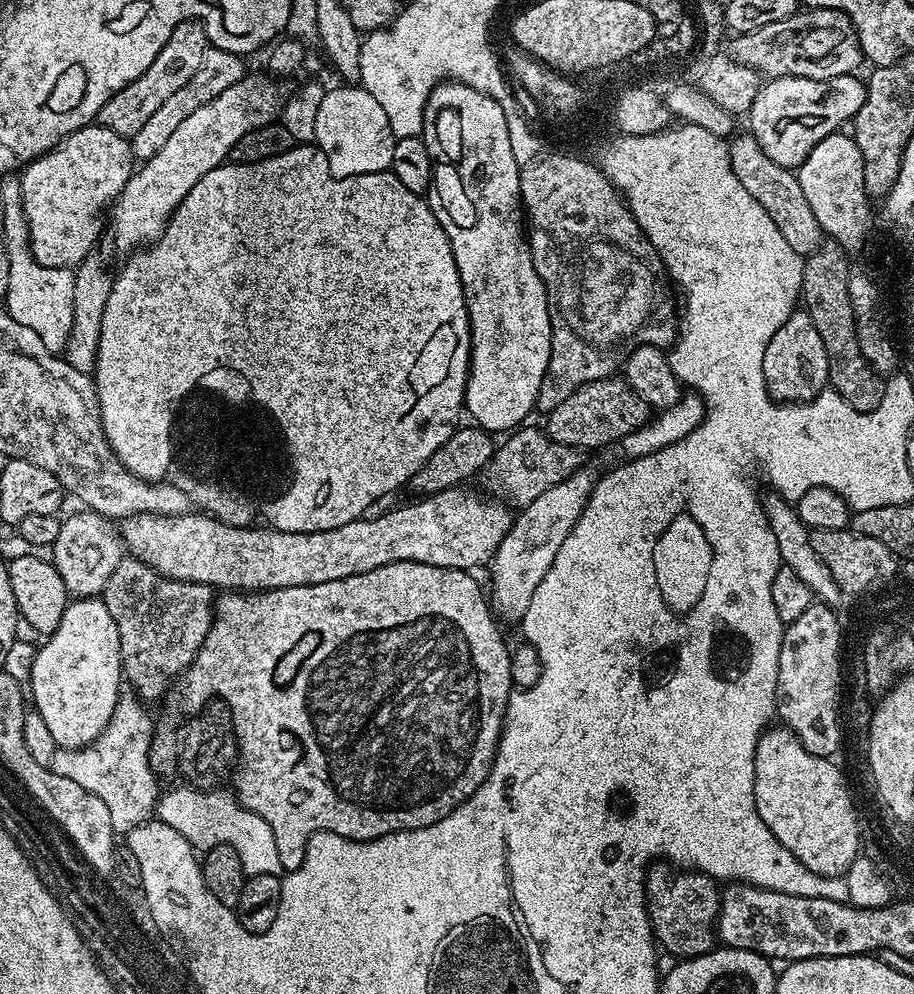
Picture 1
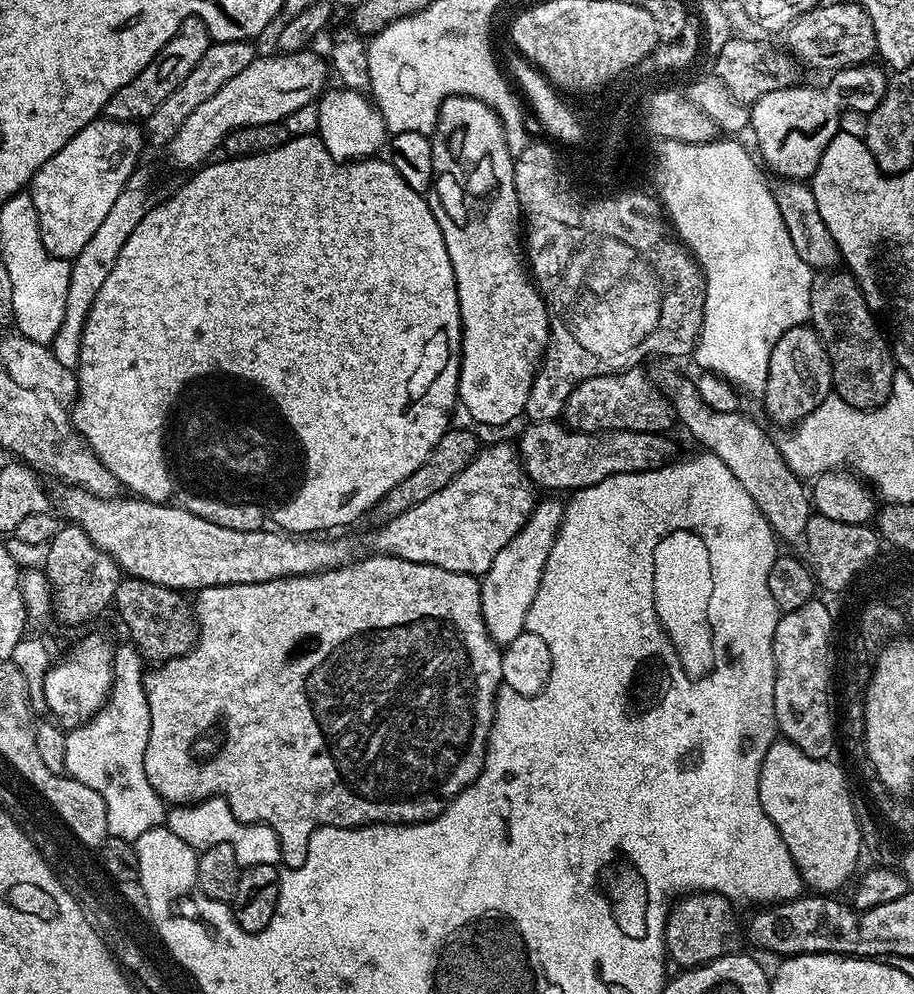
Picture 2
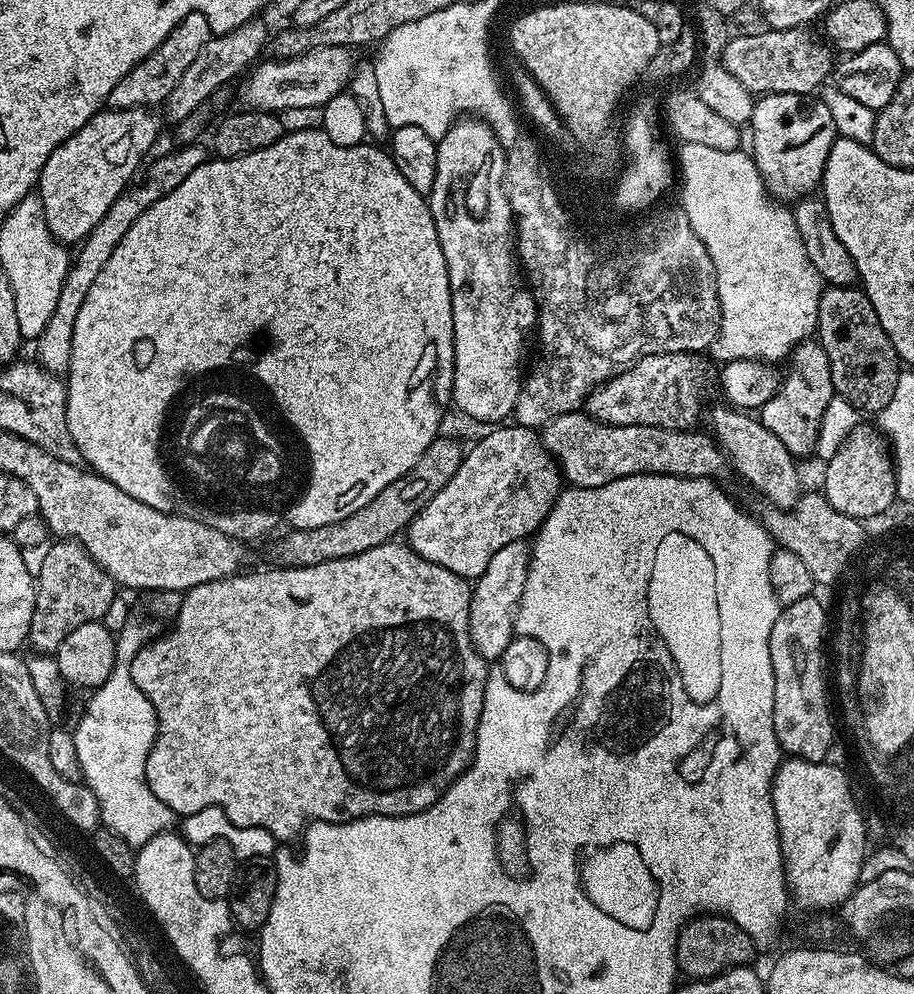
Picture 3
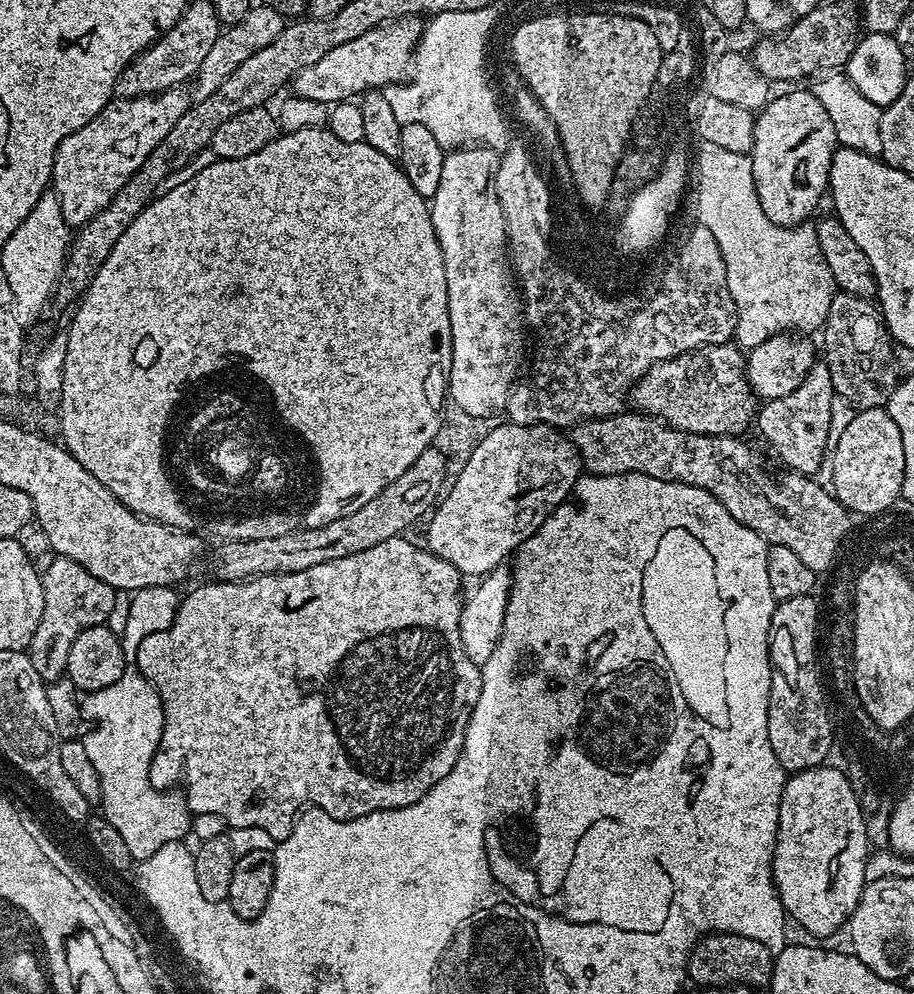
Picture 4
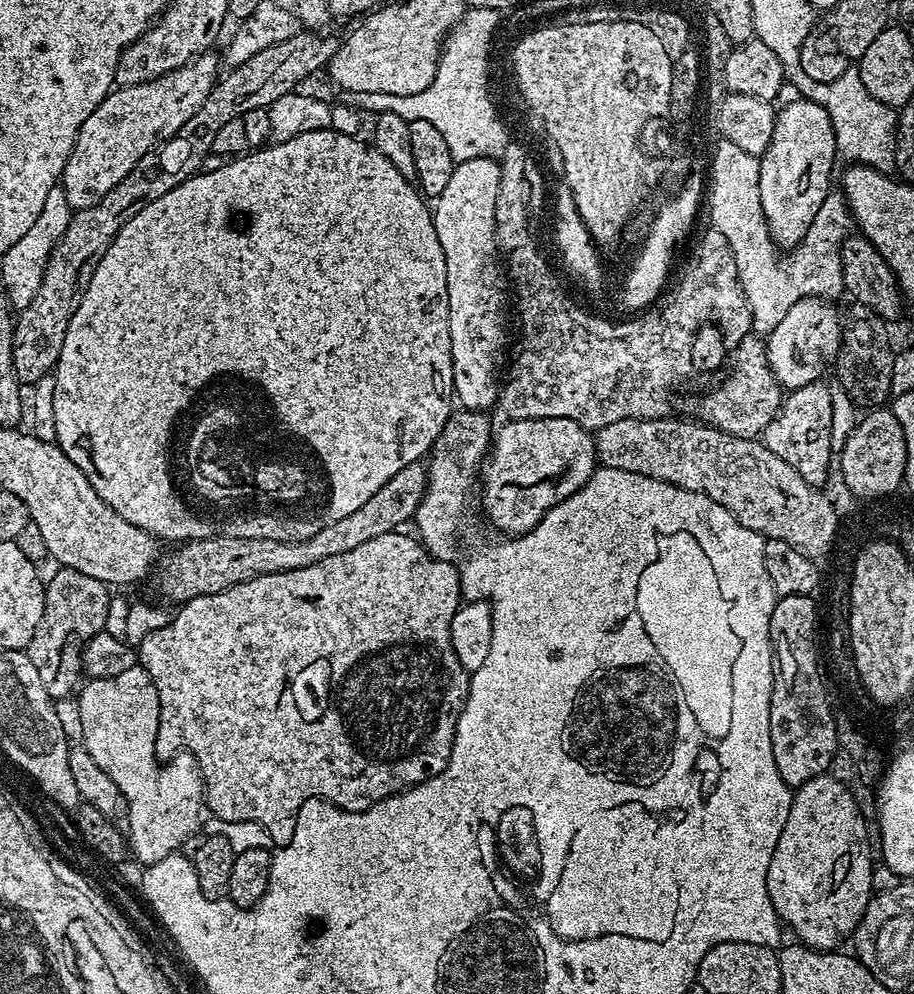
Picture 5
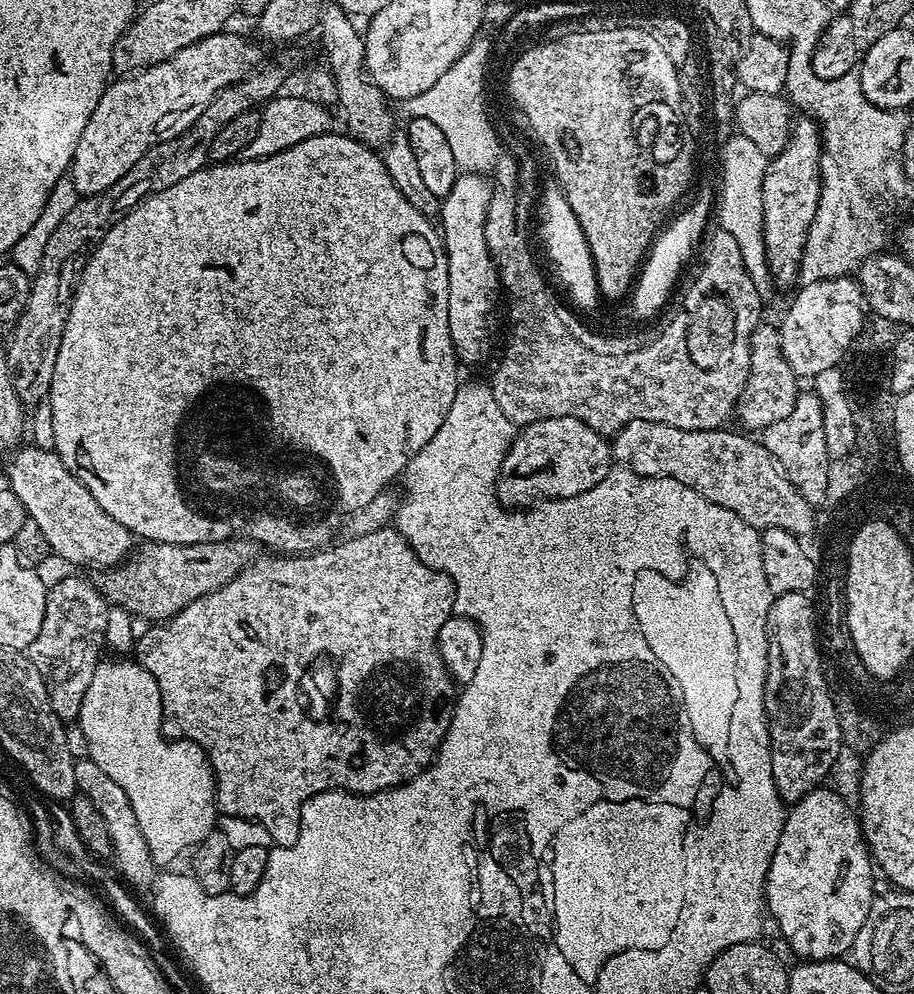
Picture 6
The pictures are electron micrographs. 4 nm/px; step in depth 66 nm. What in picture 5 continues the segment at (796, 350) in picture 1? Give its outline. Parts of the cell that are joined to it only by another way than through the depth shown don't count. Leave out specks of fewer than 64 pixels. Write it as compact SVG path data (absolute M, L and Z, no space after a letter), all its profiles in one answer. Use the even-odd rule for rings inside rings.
M823 379L810 382L801 388L793 388L781 399L778 414L762 433L762 443L786 466L794 466L808 484L824 486L828 468L834 463L830 446L831 434L831 387Z

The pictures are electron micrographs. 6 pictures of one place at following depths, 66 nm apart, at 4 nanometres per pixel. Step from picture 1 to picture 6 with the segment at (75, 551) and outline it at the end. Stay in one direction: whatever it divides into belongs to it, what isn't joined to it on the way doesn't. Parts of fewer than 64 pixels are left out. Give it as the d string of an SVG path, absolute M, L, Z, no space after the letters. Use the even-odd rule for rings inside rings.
M64 576L55 585L49 587L46 598L46 614L42 618L42 630L38 630L38 638L26 649L28 661L42 674L42 682L48 691L48 701L56 717L65 722L76 722L80 719L82 698L86 698L86 686L90 686L90 678L94 678L94 670L102 663L100 651L105 651L104 635L106 634L106 618L110 605L104 599L99 588L91 579L83 580L80 576Z

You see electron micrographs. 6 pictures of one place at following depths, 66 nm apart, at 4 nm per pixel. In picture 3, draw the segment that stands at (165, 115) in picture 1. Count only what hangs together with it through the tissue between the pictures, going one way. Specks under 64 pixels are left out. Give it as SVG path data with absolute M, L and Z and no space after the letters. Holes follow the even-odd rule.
M257 18L238 26L238 30L230 30L221 36L213 35L212 40L202 46L198 58L190 62L186 74L182 74L178 86L174 86L174 90L168 95L166 109L168 108L168 116L173 122L185 120L201 111L204 105L200 104L206 103L223 84L230 83L239 72L247 73L261 59L260 51L270 44L270 32L268 36L268 28L262 21L263 19Z

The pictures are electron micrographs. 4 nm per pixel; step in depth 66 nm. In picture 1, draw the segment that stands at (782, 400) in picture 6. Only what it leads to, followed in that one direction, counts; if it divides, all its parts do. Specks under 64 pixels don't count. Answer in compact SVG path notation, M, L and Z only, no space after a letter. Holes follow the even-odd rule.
M623 379L591 380L570 394L553 412L547 413L548 436L562 446L577 450L615 445L626 434L638 430L650 419L650 407Z

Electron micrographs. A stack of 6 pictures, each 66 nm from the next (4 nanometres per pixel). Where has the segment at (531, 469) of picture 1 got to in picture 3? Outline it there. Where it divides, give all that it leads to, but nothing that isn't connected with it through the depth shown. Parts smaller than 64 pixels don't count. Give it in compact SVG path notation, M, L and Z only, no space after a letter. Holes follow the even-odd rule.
M583 411L567 412L543 425L539 433L548 455L562 469L562 476L573 488L597 488L606 486L618 478L634 474L654 474L655 476L681 476L682 478L716 478L726 466L724 449L717 444L707 431L659 428L658 426L614 426L594 420Z

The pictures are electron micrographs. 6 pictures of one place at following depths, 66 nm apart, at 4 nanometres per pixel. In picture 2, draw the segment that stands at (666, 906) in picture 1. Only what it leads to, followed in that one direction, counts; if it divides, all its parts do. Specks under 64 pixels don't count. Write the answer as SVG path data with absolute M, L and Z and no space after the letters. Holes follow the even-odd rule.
M694 892L677 899L671 905L668 921L664 927L667 959L673 965L676 963L677 969L687 970L709 964L711 960L723 956L739 953L742 928L741 925L740 928L736 925L736 916L732 913L732 908L734 908L733 901L717 892Z

